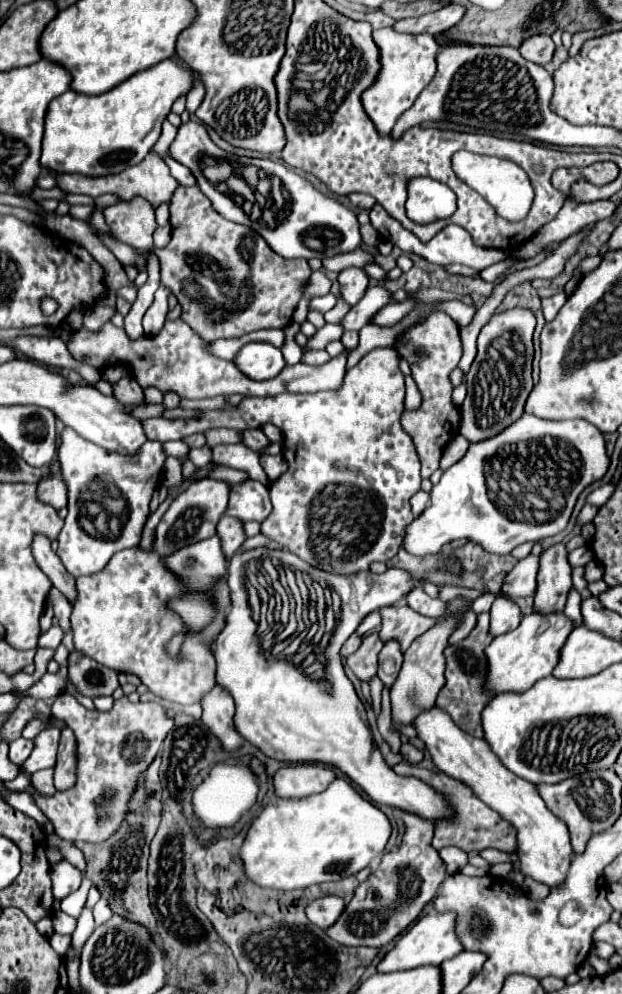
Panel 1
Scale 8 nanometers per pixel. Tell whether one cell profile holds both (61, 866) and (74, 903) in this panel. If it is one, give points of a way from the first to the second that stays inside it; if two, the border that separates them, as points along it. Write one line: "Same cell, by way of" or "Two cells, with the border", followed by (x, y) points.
Two cells, with the border (60, 902), (63, 899), (65, 899), (68, 895), (77, 891), (80, 888), (84, 876)

